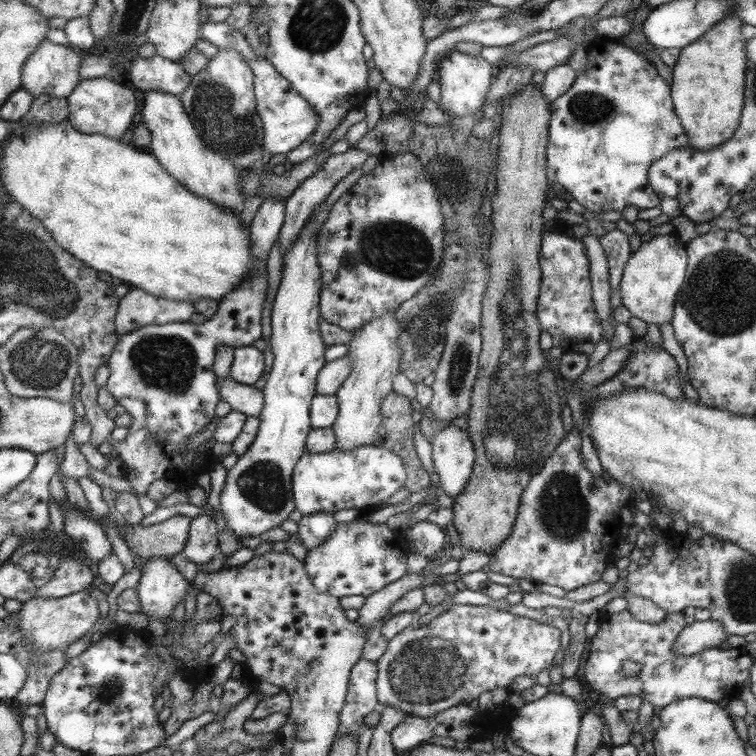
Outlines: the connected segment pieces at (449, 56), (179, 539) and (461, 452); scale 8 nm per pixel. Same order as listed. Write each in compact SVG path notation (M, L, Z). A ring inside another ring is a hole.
M455 49L441 55L436 66L436 74L440 86L441 110L455 116L476 113L493 80L493 76L489 74L489 64L484 58L481 58L480 55L465 54Z
M173 516L159 524L153 524L145 528L136 529L126 524L121 530L121 536L128 546L131 554L141 556L141 560L149 557L162 556L171 558L178 552L182 552L186 541L190 538L191 520L187 516Z
M449 425L430 440L433 470L438 474L441 490L451 498L457 496L472 471L474 450L466 430Z

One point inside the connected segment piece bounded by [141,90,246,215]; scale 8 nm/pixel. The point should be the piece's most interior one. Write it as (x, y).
(178, 147)

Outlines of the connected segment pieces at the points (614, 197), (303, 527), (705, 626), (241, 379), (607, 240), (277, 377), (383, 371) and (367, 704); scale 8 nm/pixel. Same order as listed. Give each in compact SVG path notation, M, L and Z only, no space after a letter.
M616 41L614 43L608 43L610 50L601 52L600 50L594 50L589 52L586 49L586 65L585 76L587 80L607 80L607 82L581 82L580 80L574 80L570 87L561 96L553 99L549 107L551 109L551 120L548 122L548 178L549 182L557 182L561 184L561 188L567 194L572 196L572 199L581 204L584 210L591 212L609 212L609 210L616 210L621 212L625 206L635 206L638 210L645 208L653 208L660 204L659 196L654 191L648 182L648 169L652 164L667 154L674 148L685 148L689 146L688 135L681 126L680 117L673 112L671 106L671 99L669 98L669 86L665 84L665 80L661 80L661 77L657 75L657 71L651 62L647 61L643 55L636 53L635 51L625 47L621 42Z
M317 512L302 515L297 524L297 538L306 550L322 545L333 534L336 522L331 513Z
M710 618L704 621L689 620L680 630L675 645L671 649L676 655L691 656L706 649L713 649L725 641L728 634L724 626Z
M249 346L234 349L229 379L241 385L253 385L263 372L263 356L259 349Z
M618 229L599 237L600 245L608 259L608 281L612 290L620 285L623 267L631 253L627 238L628 236Z
M330 207L316 208L315 217L308 219L302 226L301 232L294 240L292 246L286 250L283 256L281 280L277 289L272 311L270 314L270 347L273 354L271 370L268 373L267 382L261 389L263 394L263 406L259 419L257 435L245 454L239 457L235 464L227 471L223 488L219 495L219 512L225 521L227 528L233 532L233 536L258 536L279 527L290 513L296 510L292 499L292 472L307 450L307 437L311 425L311 403L316 397L316 377L325 365L323 351L325 342L320 334L320 269L316 261L316 232L324 224L324 218L328 216Z
M384 314L379 318L372 318L360 329L354 331L353 338L348 342L346 356L351 363L351 372L341 387L335 392L334 398L338 404L335 422L330 426L335 435L335 450L351 451L363 446L372 446L379 437L381 422L380 407L382 402L392 393L392 379L400 371L399 322L394 314Z
M362 658L352 666L348 676L348 692L339 714L339 730L333 741L344 734L359 734L364 727L364 718L379 707L376 698L377 669L376 662Z

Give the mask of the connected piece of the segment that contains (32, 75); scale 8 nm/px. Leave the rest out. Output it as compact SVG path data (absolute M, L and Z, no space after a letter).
M45 39L27 58L21 73L20 88L31 96L47 94L55 98L67 98L80 82L80 62L87 51L76 50L69 45L58 45Z

